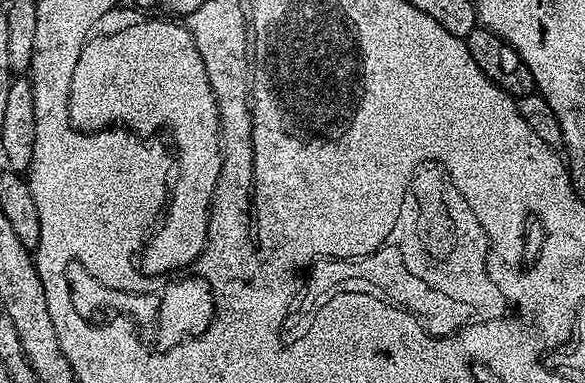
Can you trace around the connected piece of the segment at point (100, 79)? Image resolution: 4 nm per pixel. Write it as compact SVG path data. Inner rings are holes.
M137 21L134 25L125 25L122 29L115 30L114 33L105 33L102 37L97 36L90 36L83 47L83 51L79 51L79 63L75 63L75 75L71 75L69 115L73 118L73 126L77 129L83 129L87 133L96 133L110 127L124 127L138 135L157 135L160 134L160 129L170 129L173 132L171 145L175 150L175 165L177 170L171 181L171 192L167 208L139 255L139 267L146 276L161 275L175 269L181 269L177 271L188 270L193 262L201 256L206 245L209 244L209 215L214 208L215 194L218 192L221 179L221 112L217 106L217 100L213 94L211 83L207 79L207 67L203 67L203 55L199 55L199 47L195 47L195 39L192 32L186 26L184 29L183 26L176 25L173 21L153 21L150 25L145 21Z

